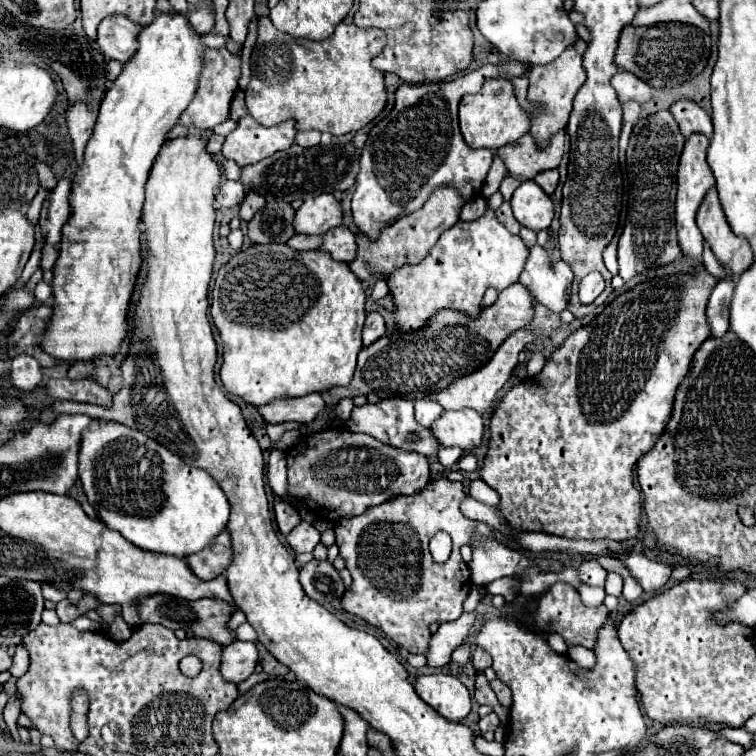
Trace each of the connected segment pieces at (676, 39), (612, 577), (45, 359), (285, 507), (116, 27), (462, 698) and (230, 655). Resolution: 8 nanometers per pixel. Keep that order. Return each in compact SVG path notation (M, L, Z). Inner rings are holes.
M658 23L652 27L626 25L618 39L614 63L618 69L630 71L654 89L678 87L702 73L710 57L710 35L684 23ZM648 65L648 75L646 75Z
M608 572L605 580L604 589L606 594L613 595L616 597L621 596L623 589L622 575L618 573Z
M34 305L28 313L24 313L24 317L18 319L18 323L8 339L10 355L14 357L16 353L32 353L40 361L42 367L60 365L62 361L48 355L38 343L46 331L50 319L52 319L52 307L48 307L48 305Z
M276 503L274 515L276 515L276 523L278 523L278 529L282 535L288 535L302 521L300 513L294 507L290 507L288 503Z
M116 13L102 19L96 41L104 55L120 63L126 63L128 57L132 57L132 51L136 51L138 33L140 33L140 25L130 21L126 15Z
M420 675L414 681L414 689L422 701L450 721L462 721L470 713L470 693L452 675Z
M234 641L222 653L222 675L240 683L248 679L258 665L258 643L256 641Z

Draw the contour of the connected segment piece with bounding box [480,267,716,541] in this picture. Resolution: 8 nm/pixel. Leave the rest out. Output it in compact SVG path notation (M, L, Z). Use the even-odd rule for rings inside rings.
M700 267L696 275L666 275L660 279L652 279L646 283L636 285L634 289L618 295L614 301L610 301L604 311L588 325L580 327L576 333L572 333L548 359L544 369L530 379L520 381L520 385L512 387L498 407L492 413L490 419L490 445L488 445L488 455L484 459L484 465L480 467L480 479L488 483L498 495L500 495L500 511L502 515L510 521L512 527L516 529L526 529L526 531L544 531L548 535L558 535L566 539L588 539L588 541L598 541L598 539L614 539L614 541L626 541L626 539L636 539L640 531L640 513L642 513L642 501L640 493L634 487L634 465L636 461L648 453L648 449L654 447L658 437L662 435L670 413L672 413L672 403L674 403L674 393L684 375L688 373L692 355L696 349L708 339L708 323L704 321L704 305L708 303L708 289L716 279Z

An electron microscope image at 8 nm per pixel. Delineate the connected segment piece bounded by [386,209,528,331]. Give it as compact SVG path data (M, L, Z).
M486 209L486 213L476 219L474 223L458 223L452 229L448 229L440 241L432 247L428 257L422 261L422 265L406 265L402 269L396 269L392 277L386 279L390 293L396 303L396 315L394 321L400 329L420 329L428 317L440 309L458 309L464 313L470 313L476 317L476 313L482 307L482 295L488 287L494 287L496 291L504 291L512 283L518 281L524 263L528 259L528 247L518 235L512 235L496 217L492 209Z

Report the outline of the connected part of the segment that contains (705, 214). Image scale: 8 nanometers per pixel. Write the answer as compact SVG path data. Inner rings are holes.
M712 189L712 193L708 193L708 197L702 201L696 215L696 223L712 253L728 273L738 277L752 267L752 249L744 241L744 237L736 237L728 229L728 221L724 221L724 211L720 209L716 197L716 189Z

